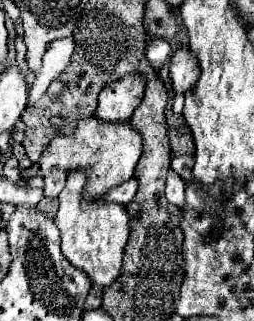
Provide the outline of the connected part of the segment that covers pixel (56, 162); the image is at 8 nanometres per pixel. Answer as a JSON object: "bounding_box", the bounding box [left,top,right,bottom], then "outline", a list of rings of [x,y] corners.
{"bounding_box":[20,117,142,201],"outline":[[[88,117],[78,123],[74,133],[54,137],[48,149],[42,153],[42,157],[30,169],[24,169],[20,173],[20,179],[38,177],[38,173],[44,173],[48,169],[84,171],[88,181],[82,189],[82,197],[86,201],[96,201],[96,199],[102,199],[116,185],[122,185],[124,181],[132,179],[134,165],[138,163],[138,157],[142,153],[140,145],[142,145],[142,139],[138,137],[138,133],[130,129],[128,123],[106,125],[104,121],[98,121],[96,117]]]}

